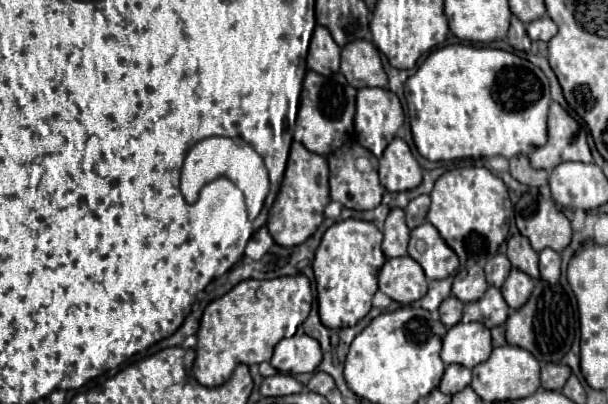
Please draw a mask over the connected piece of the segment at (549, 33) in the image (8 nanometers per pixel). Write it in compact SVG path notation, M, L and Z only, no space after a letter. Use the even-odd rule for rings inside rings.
M543 16L543 18L537 18L527 24L527 34L531 40L545 40L547 42L557 34L557 24L549 16Z

